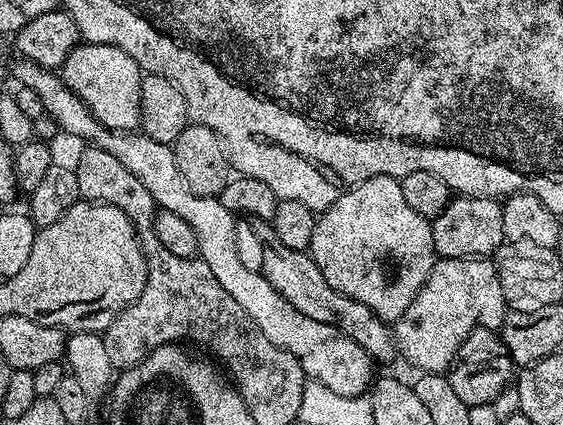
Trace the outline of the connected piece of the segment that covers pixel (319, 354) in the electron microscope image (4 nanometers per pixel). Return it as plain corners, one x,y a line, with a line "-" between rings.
22,59
17,68
17,84
22,88
35,90
39,98
43,98
45,115
55,118
58,129
69,136
78,136
81,142
91,142
92,147
107,150
107,154
115,154
151,190
151,198
157,203
162,212
179,214
191,230
195,230
197,256
210,268
211,274
219,281
219,286
243,306
243,310
255,322
255,326
279,350
287,350
303,366
306,377
310,381
325,384
327,390
335,390
335,394
344,396
364,396
374,383
373,368
375,361
369,357
367,350
359,346
359,342
351,342
335,326
327,326
323,322
315,322
315,318
307,318
283,298
267,282
260,271
248,268
241,261
241,252
237,249
237,220
238,217
227,206
223,206
216,196
200,196
183,182
183,174
179,174
179,166
175,166
173,149
163,142
155,142
144,134
126,134
113,132
96,120
91,110
72,90
61,81
56,71
34,64
31,60

